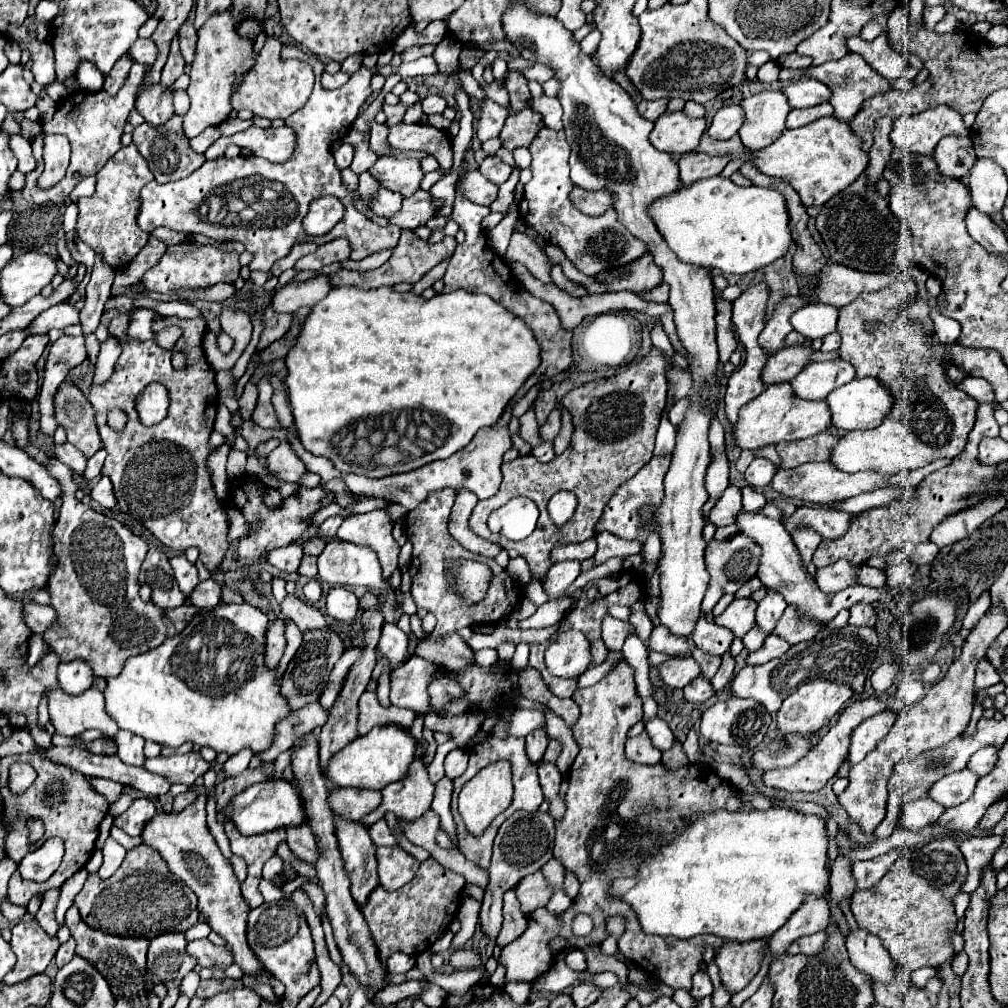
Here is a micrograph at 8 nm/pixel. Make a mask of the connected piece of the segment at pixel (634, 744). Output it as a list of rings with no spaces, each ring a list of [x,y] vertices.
[[[643,731],[641,735],[637,737],[631,737],[627,739],[627,745],[625,745],[625,755],[635,761],[635,763],[643,763],[643,761],[649,761],[649,765],[657,765],[661,761],[661,751],[657,747],[653,747],[651,743],[651,737]]]

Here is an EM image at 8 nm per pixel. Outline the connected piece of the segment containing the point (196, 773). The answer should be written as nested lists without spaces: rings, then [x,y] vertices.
[[[193,749],[185,755],[159,755],[153,759],[145,759],[145,769],[169,779],[171,783],[193,785],[193,781],[205,773],[205,759],[199,755],[197,749]]]

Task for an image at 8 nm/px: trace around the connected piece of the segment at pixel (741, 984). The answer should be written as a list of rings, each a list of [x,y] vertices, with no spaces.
[[[753,939],[745,943],[723,941],[723,945],[715,953],[715,963],[721,971],[723,985],[737,993],[749,985],[755,973],[761,967],[763,953],[769,939]]]

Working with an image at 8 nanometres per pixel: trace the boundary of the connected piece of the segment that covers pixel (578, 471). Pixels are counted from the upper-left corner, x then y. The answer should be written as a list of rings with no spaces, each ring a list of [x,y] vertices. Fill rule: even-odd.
[[[653,347],[637,365],[629,367],[627,371],[615,377],[595,379],[569,391],[561,399],[561,405],[567,407],[573,417],[571,445],[565,449],[563,455],[557,455],[549,463],[539,463],[533,455],[517,457],[511,463],[503,463],[503,483],[499,487],[499,495],[489,501],[477,503],[469,519],[471,531],[493,543],[499,543],[507,551],[517,549],[517,553],[527,561],[531,577],[541,583],[553,565],[553,547],[559,543],[567,545],[591,539],[595,523],[617,487],[631,479],[645,463],[651,461],[655,431],[659,427],[661,411],[665,407],[667,369],[669,359],[663,355],[663,351]],[[557,491],[573,491],[577,497],[577,509],[563,527],[557,527],[547,513],[547,503]],[[513,495],[529,495],[529,499],[533,499],[537,507],[541,507],[537,531],[533,531],[523,541],[509,541],[503,535],[491,533],[487,527],[487,517],[493,507],[505,505],[505,499],[513,499]]]

